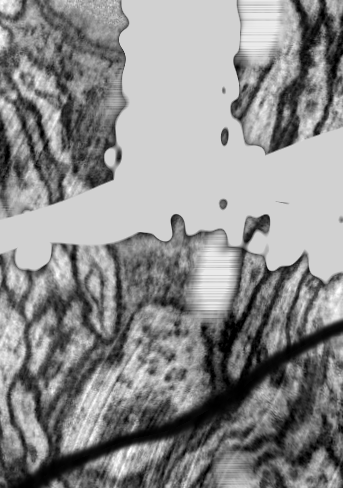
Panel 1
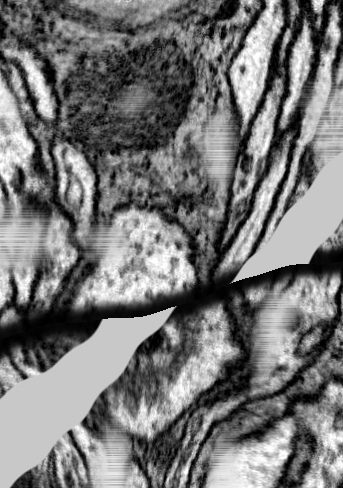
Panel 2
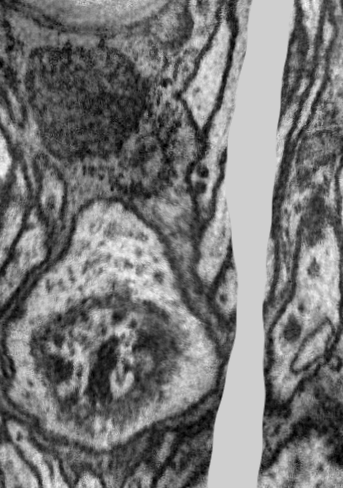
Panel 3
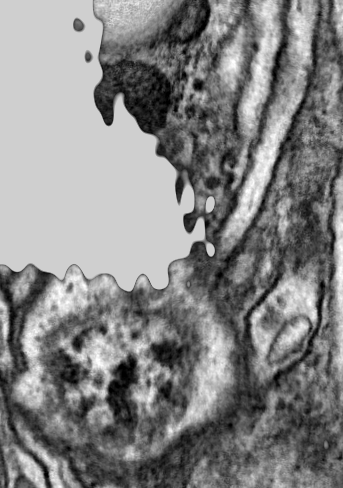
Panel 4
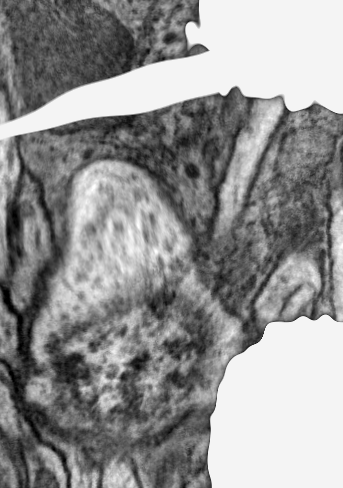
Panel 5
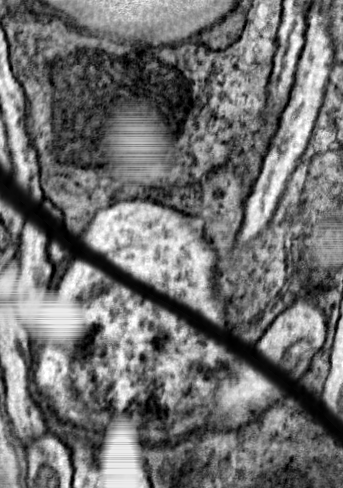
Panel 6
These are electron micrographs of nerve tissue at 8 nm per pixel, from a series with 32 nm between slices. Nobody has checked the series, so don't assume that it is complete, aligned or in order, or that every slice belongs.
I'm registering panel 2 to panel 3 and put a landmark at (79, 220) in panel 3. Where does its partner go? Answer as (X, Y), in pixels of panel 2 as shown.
(110, 215)

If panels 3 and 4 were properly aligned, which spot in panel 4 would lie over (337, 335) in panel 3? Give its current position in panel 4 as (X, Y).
(314, 331)

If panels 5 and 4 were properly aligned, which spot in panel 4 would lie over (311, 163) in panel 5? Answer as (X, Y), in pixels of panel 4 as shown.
(318, 177)

